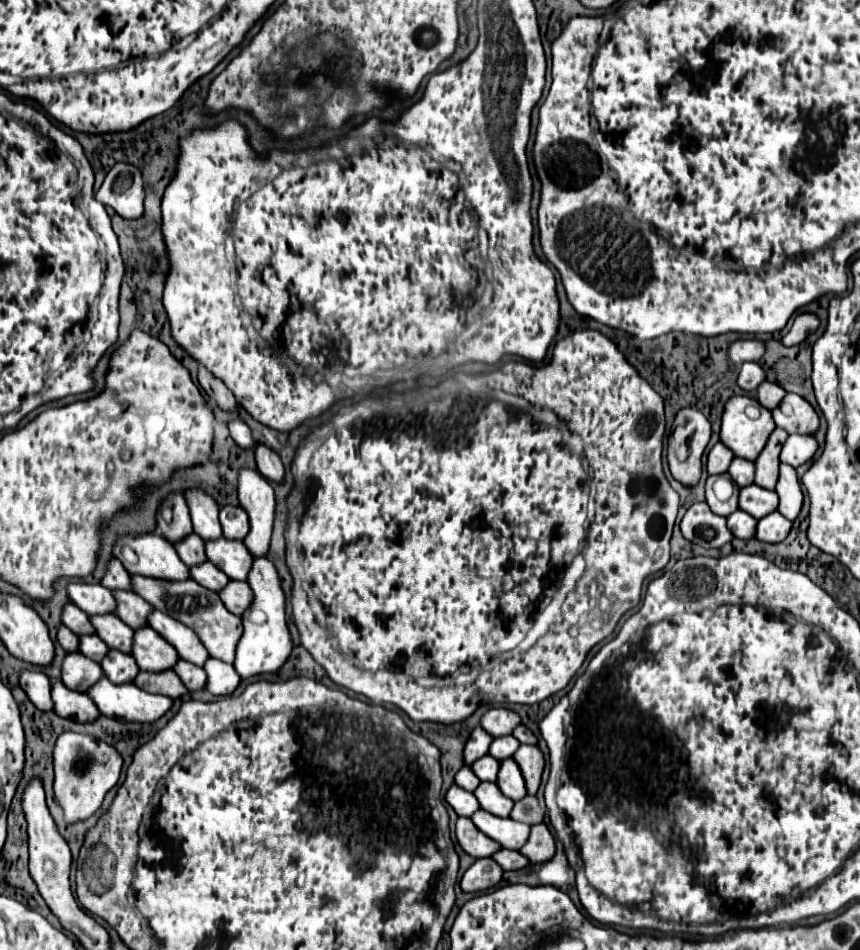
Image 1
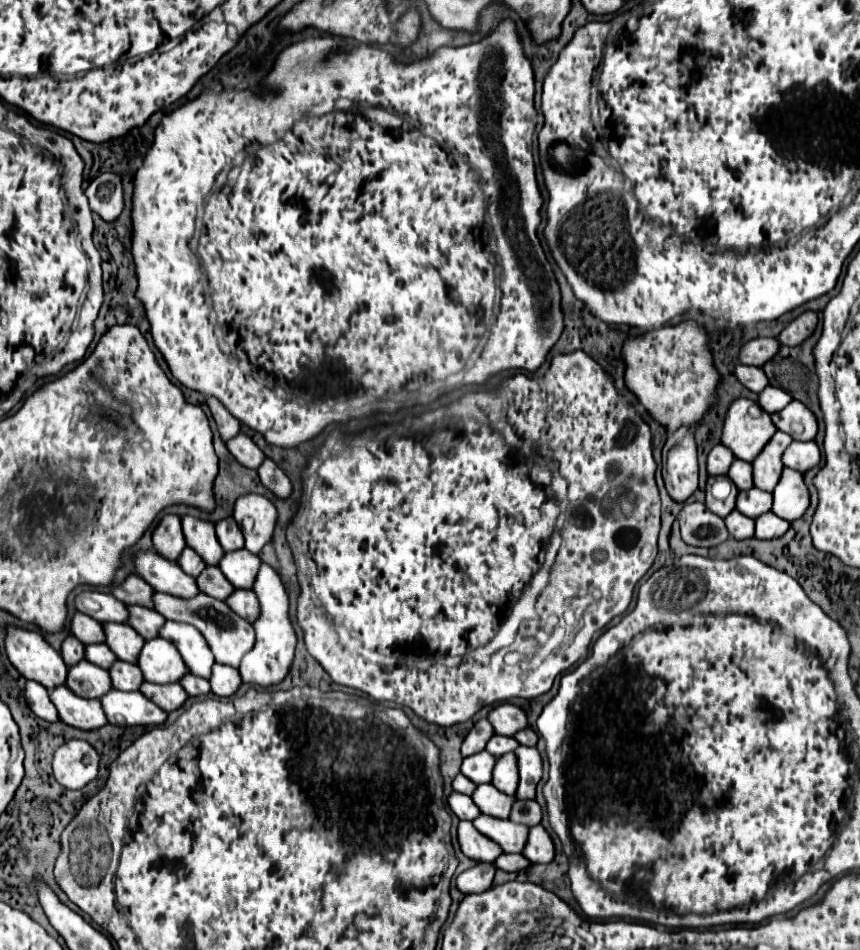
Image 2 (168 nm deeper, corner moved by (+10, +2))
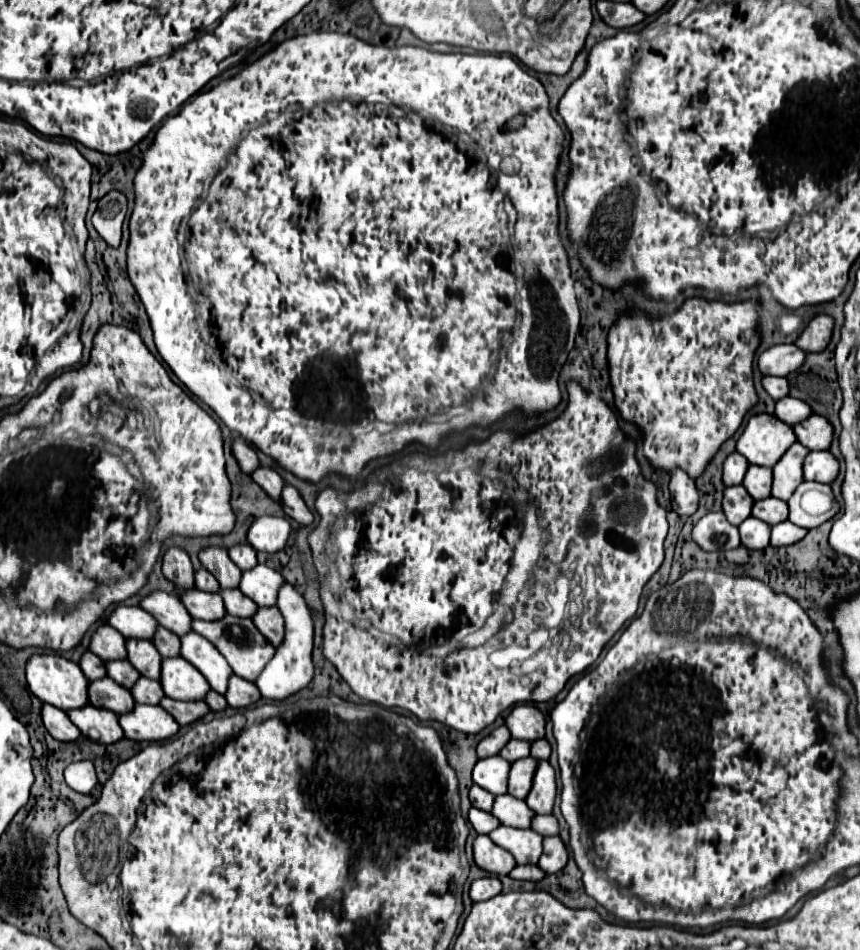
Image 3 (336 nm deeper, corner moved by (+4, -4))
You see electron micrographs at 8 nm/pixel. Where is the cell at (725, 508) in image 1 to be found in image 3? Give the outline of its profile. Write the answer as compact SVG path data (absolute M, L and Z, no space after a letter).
M742 485L726 487L722 509L732 525L740 525L744 519L748 519L752 515L752 505L754 505L754 499Z

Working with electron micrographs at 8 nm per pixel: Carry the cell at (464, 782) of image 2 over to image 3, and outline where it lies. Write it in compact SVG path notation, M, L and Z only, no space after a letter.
M472 785L472 789L470 789L470 801L472 801L474 807L478 807L482 811L490 811L492 805L494 805L494 795L488 793L486 789L478 787L478 785Z

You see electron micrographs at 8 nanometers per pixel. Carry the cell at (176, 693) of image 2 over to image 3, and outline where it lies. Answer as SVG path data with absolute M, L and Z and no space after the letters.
M164 697L160 705L182 725L190 725L198 719L202 719L206 713L210 713L210 707L204 701L174 701L170 697Z

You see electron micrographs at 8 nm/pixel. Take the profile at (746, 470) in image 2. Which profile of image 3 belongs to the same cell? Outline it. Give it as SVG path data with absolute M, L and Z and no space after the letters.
M750 465L750 469L748 469L742 485L758 501L758 499L770 497L770 481L772 481L772 473L770 473L768 467Z

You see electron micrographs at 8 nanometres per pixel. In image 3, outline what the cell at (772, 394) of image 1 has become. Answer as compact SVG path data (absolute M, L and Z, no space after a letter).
M784 397L784 399L776 401L776 417L784 423L796 425L810 415L812 415L812 409L804 401L798 401L794 397Z

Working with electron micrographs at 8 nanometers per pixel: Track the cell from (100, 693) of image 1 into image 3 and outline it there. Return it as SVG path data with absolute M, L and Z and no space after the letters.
M136 705L134 711L120 715L124 735L132 741L166 741L180 729L176 719L160 705Z

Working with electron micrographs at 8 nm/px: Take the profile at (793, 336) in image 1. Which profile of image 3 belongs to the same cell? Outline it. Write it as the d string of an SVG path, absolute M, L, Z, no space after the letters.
M818 315L810 321L810 325L804 329L804 333L800 335L800 339L796 341L796 345L808 353L816 353L826 349L826 345L832 339L832 331L834 331L834 319L828 315Z

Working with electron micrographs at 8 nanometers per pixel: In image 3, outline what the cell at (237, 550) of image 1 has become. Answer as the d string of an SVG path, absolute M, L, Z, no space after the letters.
M256 565L254 569L242 573L240 591L250 597L258 607L274 607L278 591L284 583L286 581L278 571L266 565Z

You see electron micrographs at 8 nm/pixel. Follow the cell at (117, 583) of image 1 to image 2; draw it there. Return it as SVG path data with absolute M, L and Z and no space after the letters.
M128 575L120 585L116 585L112 589L112 595L116 599L120 599L126 605L144 605L144 607L152 607L152 593L154 589L140 579L138 575Z

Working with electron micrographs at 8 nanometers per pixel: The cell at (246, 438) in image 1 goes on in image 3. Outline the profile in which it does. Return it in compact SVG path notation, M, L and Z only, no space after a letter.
M258 467L254 473L252 473L252 479L274 499L274 501L280 501L282 497L282 489L284 489L284 481L282 477L268 469L268 467Z

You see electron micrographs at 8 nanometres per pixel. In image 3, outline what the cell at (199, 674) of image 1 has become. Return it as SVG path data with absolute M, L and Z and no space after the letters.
M210 691L210 693L206 695L206 703L208 703L208 707L210 707L212 711L224 711L224 709L228 707L224 695L220 695L220 693L216 693L216 691Z

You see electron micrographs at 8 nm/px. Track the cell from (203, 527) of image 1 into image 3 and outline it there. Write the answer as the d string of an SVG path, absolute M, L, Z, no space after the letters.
M210 547L200 551L202 565L218 579L220 589L236 589L238 581L242 579L242 571L230 561L226 549Z

